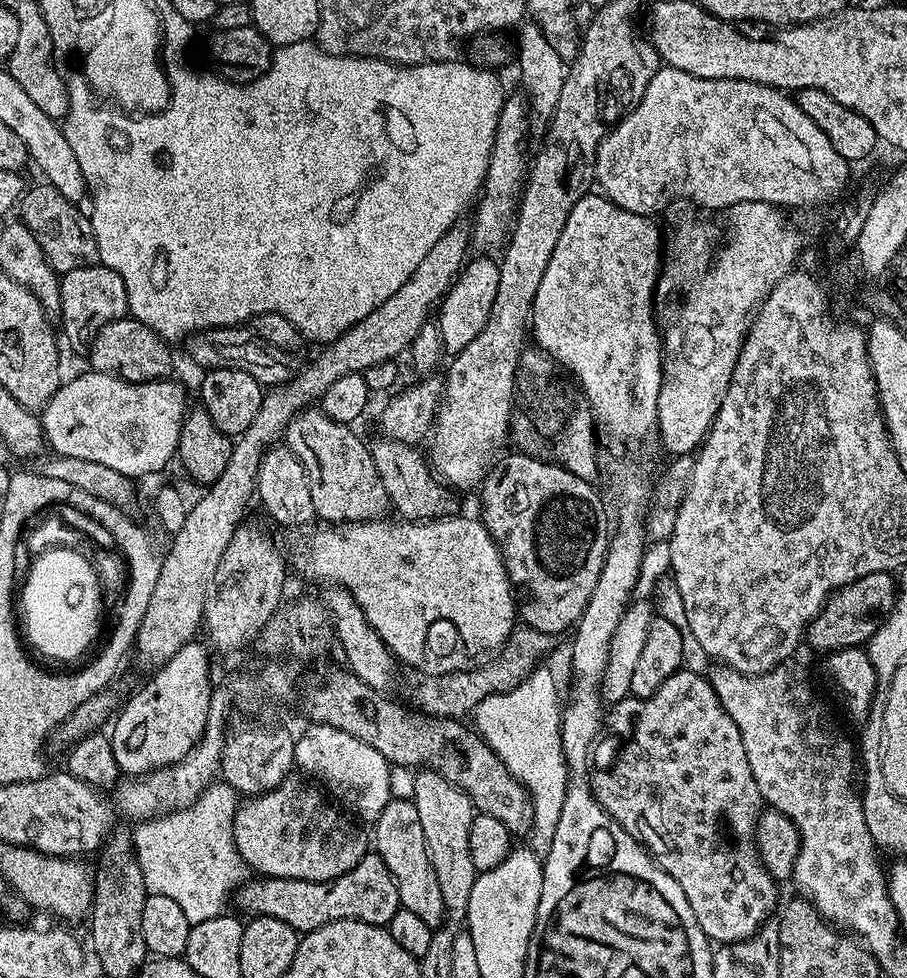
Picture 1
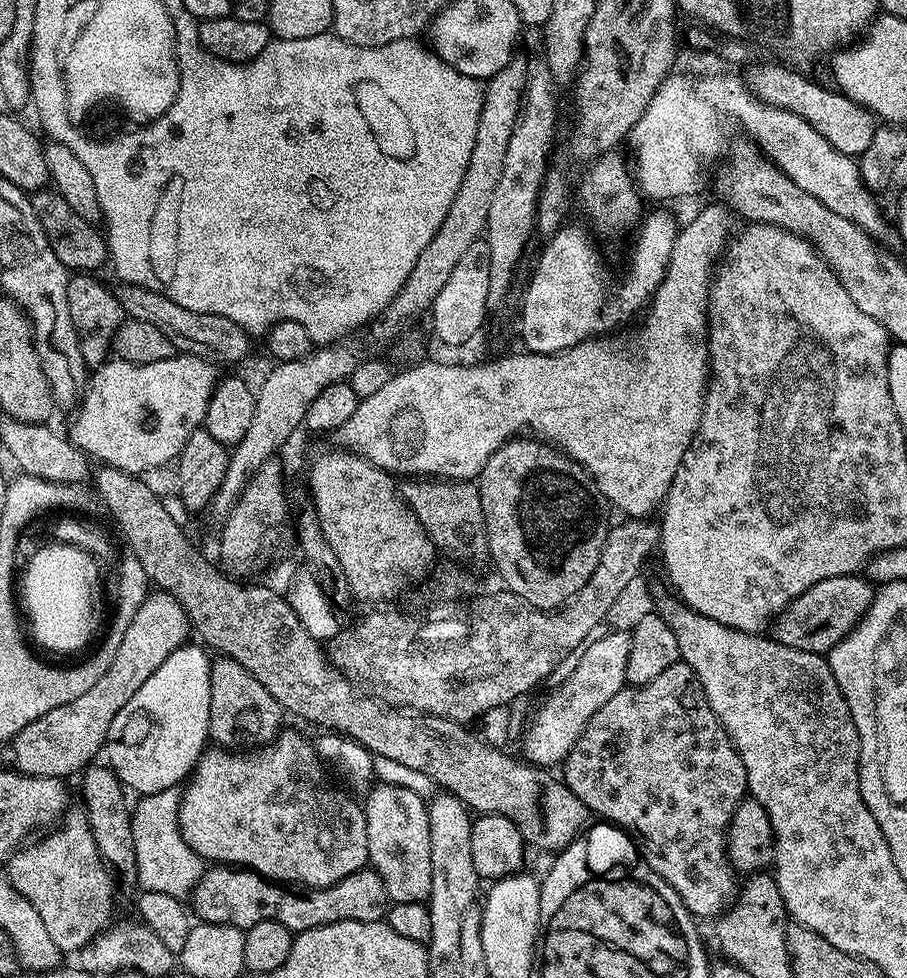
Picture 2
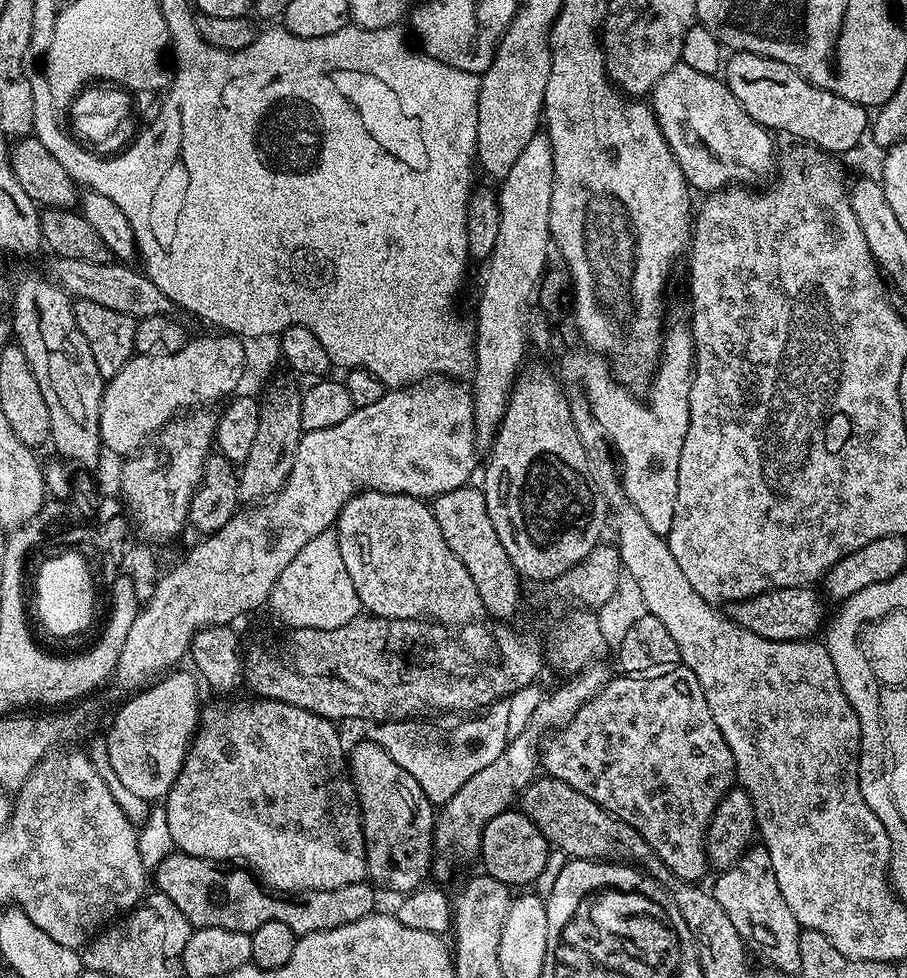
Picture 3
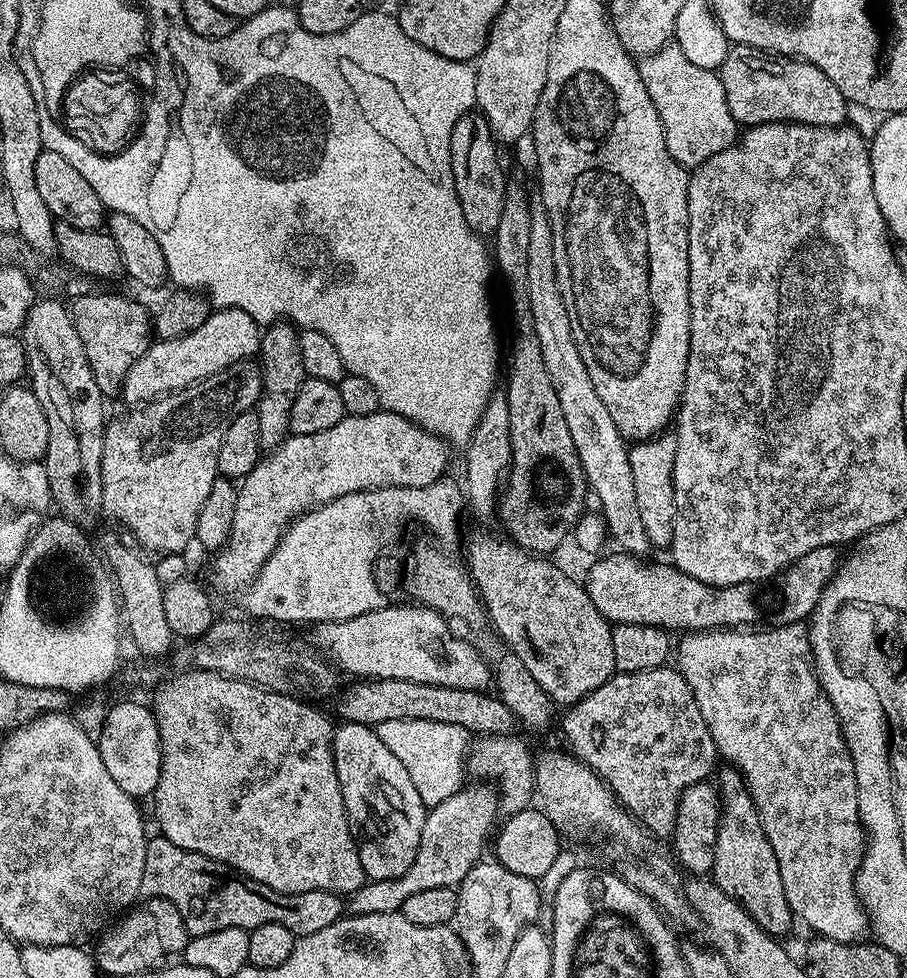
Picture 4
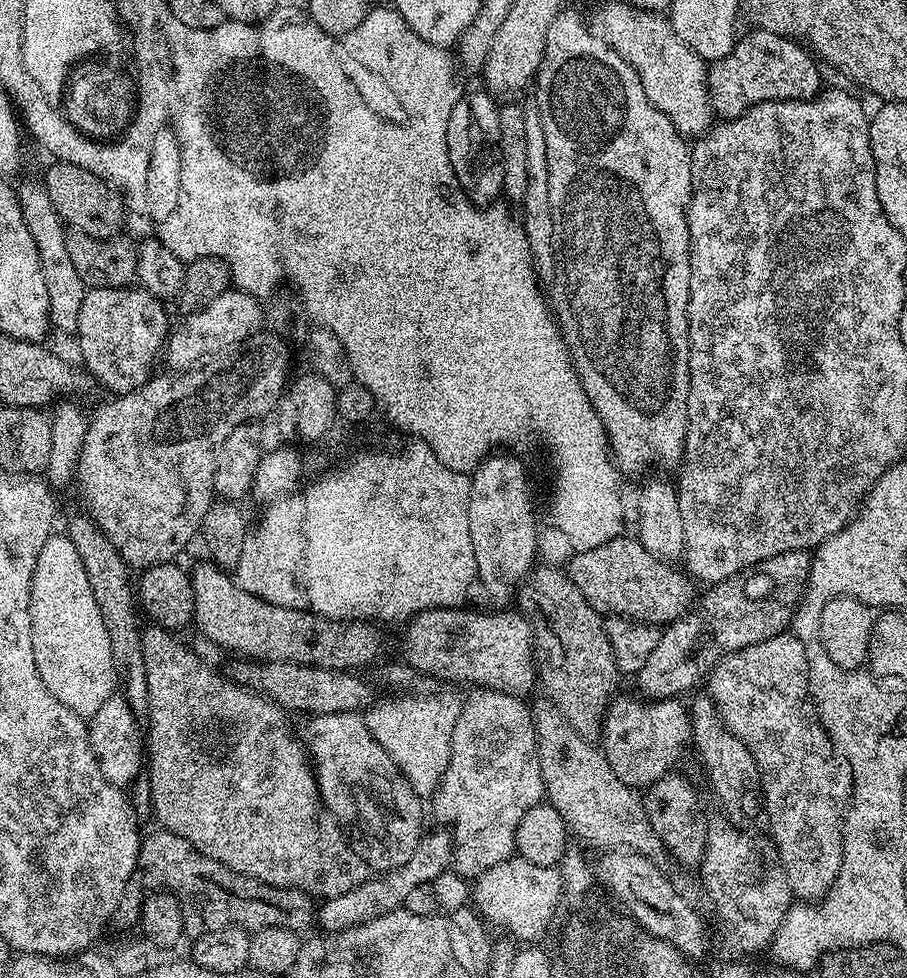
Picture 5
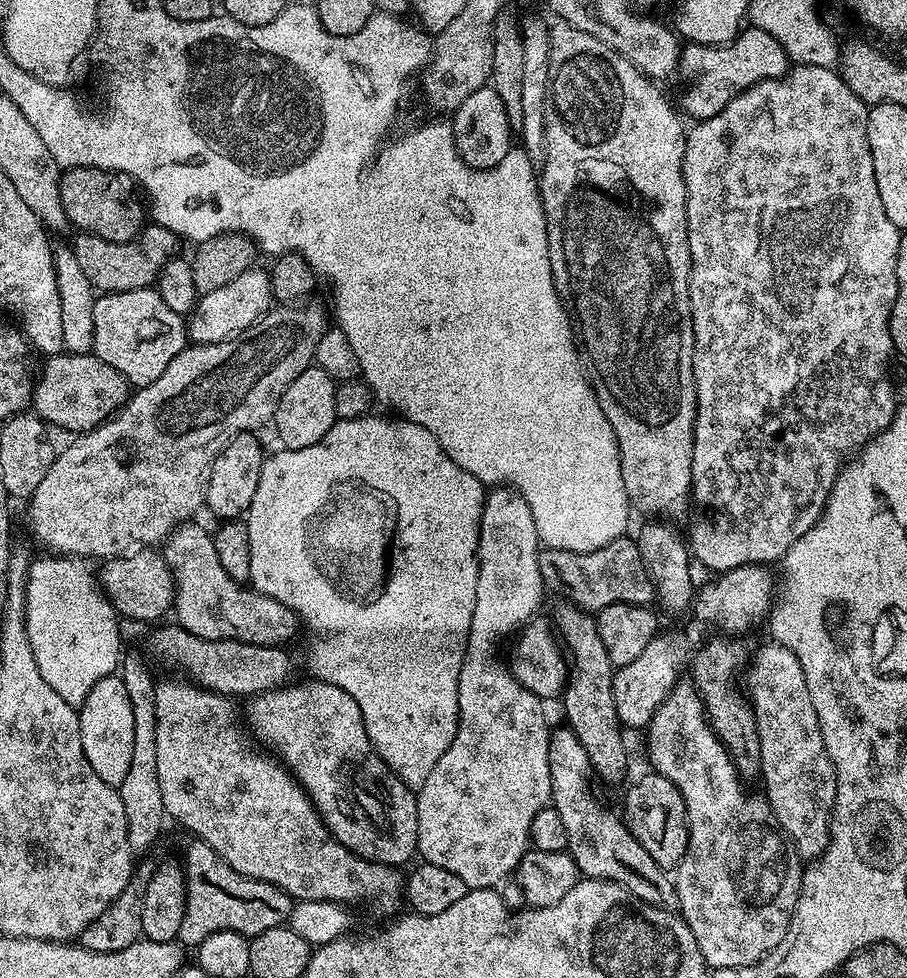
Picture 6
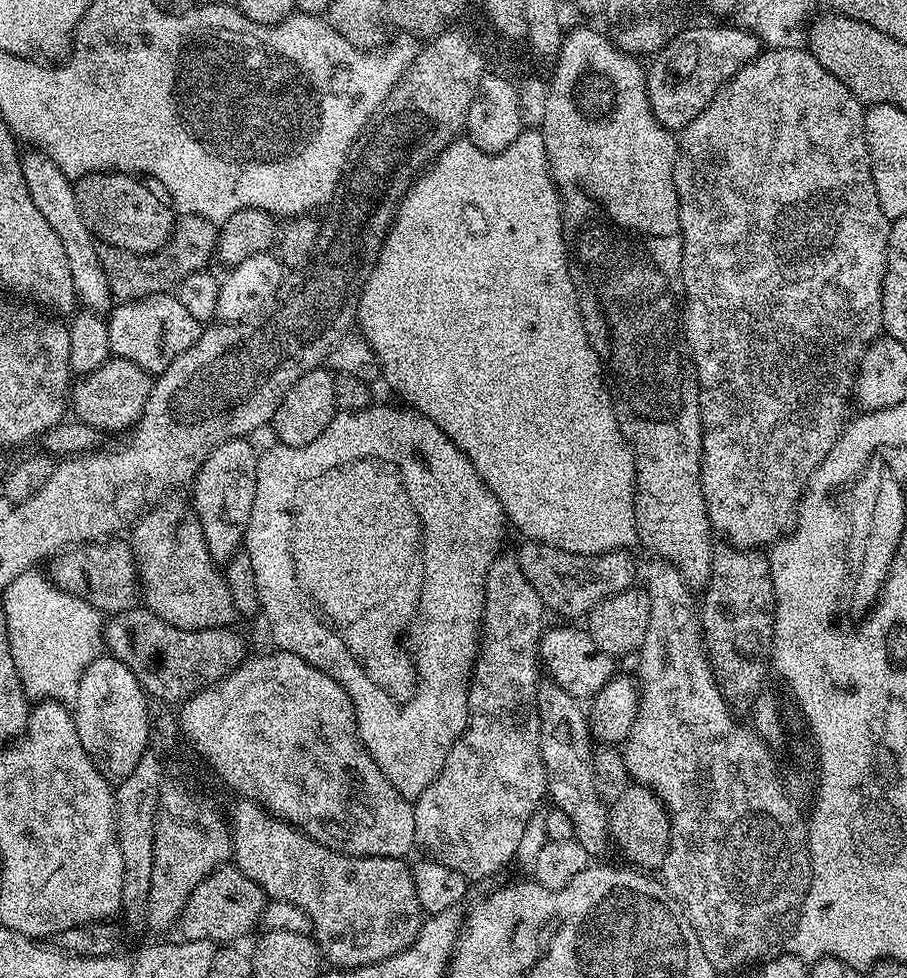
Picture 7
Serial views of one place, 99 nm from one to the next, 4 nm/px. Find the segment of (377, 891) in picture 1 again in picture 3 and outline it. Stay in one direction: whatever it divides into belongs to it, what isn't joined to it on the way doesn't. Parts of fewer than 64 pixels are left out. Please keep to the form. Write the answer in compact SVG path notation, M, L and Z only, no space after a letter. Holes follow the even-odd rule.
M179 850L171 851L155 867L154 888L166 894L166 898L170 898L170 902L186 914L193 929L221 928L250 934L258 930L258 926L277 920L286 922L297 937L302 937L311 932L325 932L358 922L358 918L366 918L378 908L377 889L368 882L338 886L338 890L277 892L261 883L243 866L225 866L219 860L207 860Z

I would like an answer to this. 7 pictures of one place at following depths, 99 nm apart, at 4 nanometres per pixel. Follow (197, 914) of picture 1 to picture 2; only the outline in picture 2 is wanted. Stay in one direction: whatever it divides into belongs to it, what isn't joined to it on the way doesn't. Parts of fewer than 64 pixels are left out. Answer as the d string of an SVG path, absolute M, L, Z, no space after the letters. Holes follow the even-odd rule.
M175 787L139 797L131 811L131 834L134 837L134 878L139 882L139 887L145 892L170 894L185 899L203 876L204 860L182 838L178 822L181 795L181 791Z

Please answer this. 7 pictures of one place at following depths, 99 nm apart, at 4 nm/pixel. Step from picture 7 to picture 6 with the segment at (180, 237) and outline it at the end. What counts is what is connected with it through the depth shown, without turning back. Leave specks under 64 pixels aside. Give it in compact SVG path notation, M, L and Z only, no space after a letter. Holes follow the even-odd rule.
M155 222L149 223L136 239L126 242L106 242L106 238L87 234L77 237L70 244L74 258L78 258L82 274L90 278L93 288L100 294L153 287L166 262L177 255L177 236Z

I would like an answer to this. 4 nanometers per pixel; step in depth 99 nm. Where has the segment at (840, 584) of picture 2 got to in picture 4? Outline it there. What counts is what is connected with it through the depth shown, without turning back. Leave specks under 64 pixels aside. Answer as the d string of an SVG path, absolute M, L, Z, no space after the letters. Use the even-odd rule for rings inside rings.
M612 550L612 553L609 554L609 556L604 556L601 555L599 558L596 559L600 559L601 560L596 560L593 562L592 564L592 569L589 570L588 572L588 580L586 579L586 587L588 590L588 597L590 598L590 602L594 602L594 606L598 609L598 611L600 611L600 613L603 614L604 617L606 617L606 619L608 619L609 622L611 622L613 625L617 625L617 624L641 624L642 626L654 626L655 628L662 628L665 630L673 630L672 628L684 628L684 629L680 629L683 630L685 633L689 633L689 632L706 632L709 630L744 630L747 629L749 626L755 625L752 624L755 622L756 619L759 618L760 616L760 608L758 605L756 605L756 588L753 587L753 585L750 584L735 584L734 586L713 586L713 584L707 584L706 582L698 582L698 578L694 578L693 576L691 576L690 574L686 574L685 572L683 572L683 570L681 570L678 567L673 566L671 563L665 562L665 564L652 564L649 566L649 568L647 568L646 565L644 565L643 563L645 562L643 559L641 559L641 557L638 556L633 556L623 550Z

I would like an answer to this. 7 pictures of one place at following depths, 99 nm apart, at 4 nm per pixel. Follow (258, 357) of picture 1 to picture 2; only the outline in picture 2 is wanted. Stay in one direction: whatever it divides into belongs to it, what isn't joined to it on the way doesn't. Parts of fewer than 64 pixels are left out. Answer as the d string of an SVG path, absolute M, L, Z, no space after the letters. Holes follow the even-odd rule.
M121 283L119 287L115 293L125 313L138 322L150 322L150 326L158 326L158 330L170 338L177 353L197 356L217 366L240 364L247 358L253 337L242 326L238 326L238 322L230 322L230 318L222 318L222 314L186 310L186 306L178 306L178 302L166 298L163 292L145 288L142 284Z

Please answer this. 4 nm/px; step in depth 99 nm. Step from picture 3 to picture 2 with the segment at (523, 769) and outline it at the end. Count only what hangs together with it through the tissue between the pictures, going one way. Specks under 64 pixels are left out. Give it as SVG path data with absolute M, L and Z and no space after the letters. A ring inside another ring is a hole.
M608 630L605 636L599 636L589 639L584 644L585 653L582 654L579 665L575 667L574 674L571 674L570 678L562 685L547 693L549 695L548 701L541 706L533 722L531 719L524 736L524 739L526 738L524 752L528 755L526 760L529 765L539 766L545 770L551 769L553 767L551 764L563 765L564 761L568 759L570 750L586 730L590 718L594 718L594 714L598 714L598 710L602 710L602 706L606 706L606 702L610 702L610 698L614 698L614 694L621 692L628 684L626 662L630 662L631 635L627 631Z

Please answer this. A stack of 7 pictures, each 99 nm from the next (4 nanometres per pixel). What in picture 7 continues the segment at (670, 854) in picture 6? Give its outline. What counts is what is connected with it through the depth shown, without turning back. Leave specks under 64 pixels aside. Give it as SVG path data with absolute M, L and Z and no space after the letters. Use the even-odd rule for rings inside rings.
M629 783L622 798L614 801L608 810L608 835L611 843L629 860L629 865L640 870L663 869L670 846L671 829L672 823L666 806L645 784Z

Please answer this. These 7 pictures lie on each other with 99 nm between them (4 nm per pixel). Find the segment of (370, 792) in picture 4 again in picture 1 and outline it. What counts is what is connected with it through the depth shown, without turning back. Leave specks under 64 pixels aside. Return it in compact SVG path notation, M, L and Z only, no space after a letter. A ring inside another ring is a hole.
M393 798L382 810L382 814L375 820L376 840L374 836L374 851L390 866L390 874L394 874L394 882L398 886L398 898L400 906L412 913L418 914L426 926L434 930L445 923L444 903L442 902L442 890L438 888L438 878L434 878L434 866L430 866L430 854L426 850L426 834L422 834L422 818L418 818L418 810L411 800L397 800Z

